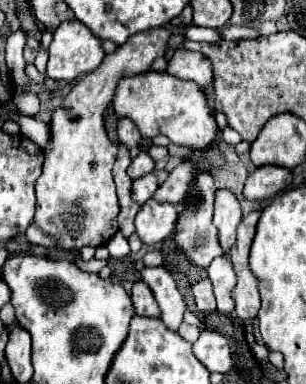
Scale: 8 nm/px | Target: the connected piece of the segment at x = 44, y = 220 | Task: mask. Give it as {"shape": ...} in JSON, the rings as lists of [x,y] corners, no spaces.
{"shape":[[[157,27],[157,29],[147,29],[145,33],[131,35],[129,41],[125,41],[121,47],[117,47],[115,53],[105,55],[103,63],[87,73],[73,89],[71,93],[63,99],[63,103],[55,109],[53,119],[51,119],[51,141],[45,147],[45,163],[43,163],[43,175],[35,183],[35,193],[37,193],[37,213],[35,213],[35,225],[53,241],[63,251],[79,251],[81,247],[99,247],[105,245],[118,231],[117,217],[119,215],[119,201],[115,193],[115,183],[113,183],[113,163],[117,157],[117,145],[113,145],[105,133],[103,127],[103,111],[109,107],[111,97],[115,93],[117,81],[127,75],[137,75],[149,71],[151,63],[157,57],[165,57],[169,51],[169,37],[171,31],[167,27]]]}

